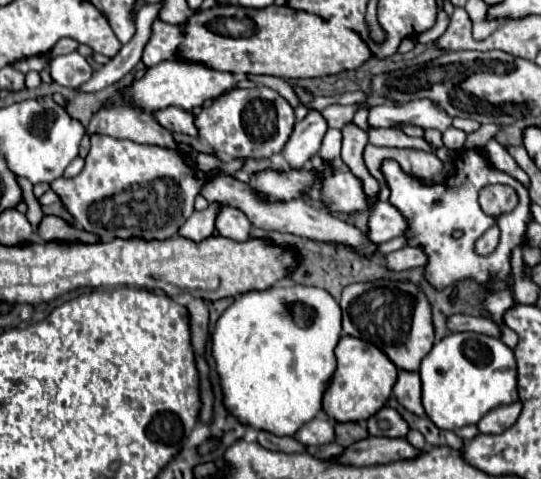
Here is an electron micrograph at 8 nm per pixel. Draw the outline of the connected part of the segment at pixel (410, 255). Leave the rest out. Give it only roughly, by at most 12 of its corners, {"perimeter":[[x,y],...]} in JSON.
{"perimeter":[[422,245],[402,247],[384,257],[392,271],[426,265]]}

